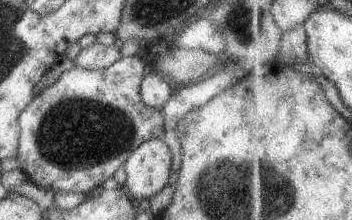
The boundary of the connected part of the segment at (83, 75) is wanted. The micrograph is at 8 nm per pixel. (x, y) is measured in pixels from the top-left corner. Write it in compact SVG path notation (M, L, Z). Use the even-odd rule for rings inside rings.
M138 56L122 57L112 66L89 69L75 65L51 86L47 86L21 112L18 119L20 138L18 159L21 169L35 185L47 191L93 193L126 164L143 142L164 137L164 115L161 109L143 102L140 87L145 77L145 62Z

